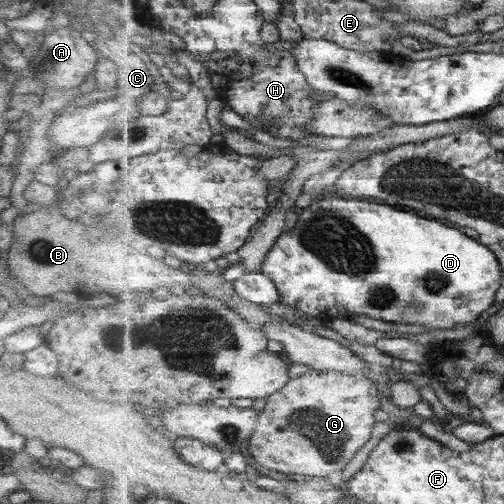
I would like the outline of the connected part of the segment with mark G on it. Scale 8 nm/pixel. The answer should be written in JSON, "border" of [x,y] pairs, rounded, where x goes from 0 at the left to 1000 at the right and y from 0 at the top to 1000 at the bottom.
{"border":[[[617,734],[575,756],[544,786],[538,786],[518,813],[502,861],[494,867],[492,893],[504,913],[526,929],[563,940],[601,940],[621,948],[653,948],[661,937],[681,933],[700,905],[736,869],[740,845],[748,841],[744,815],[756,806],[756,776],[734,752],[679,740]]]}

